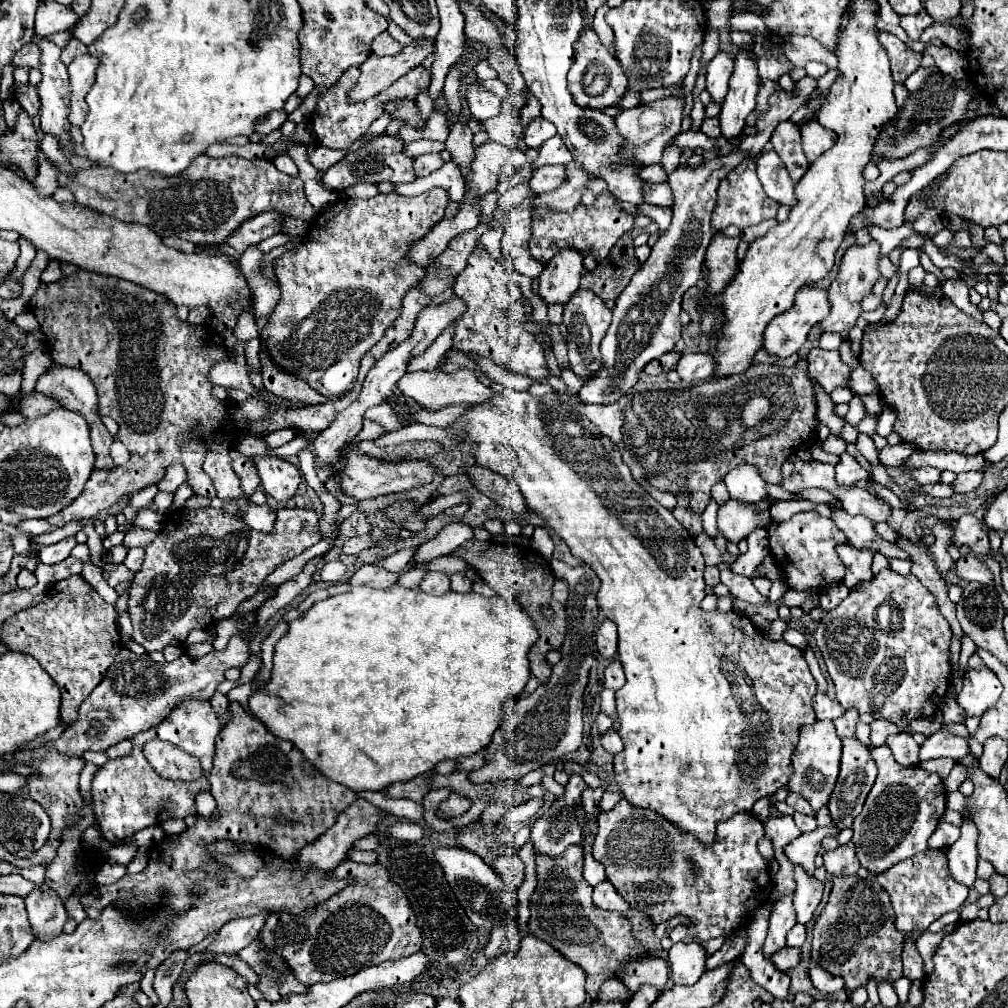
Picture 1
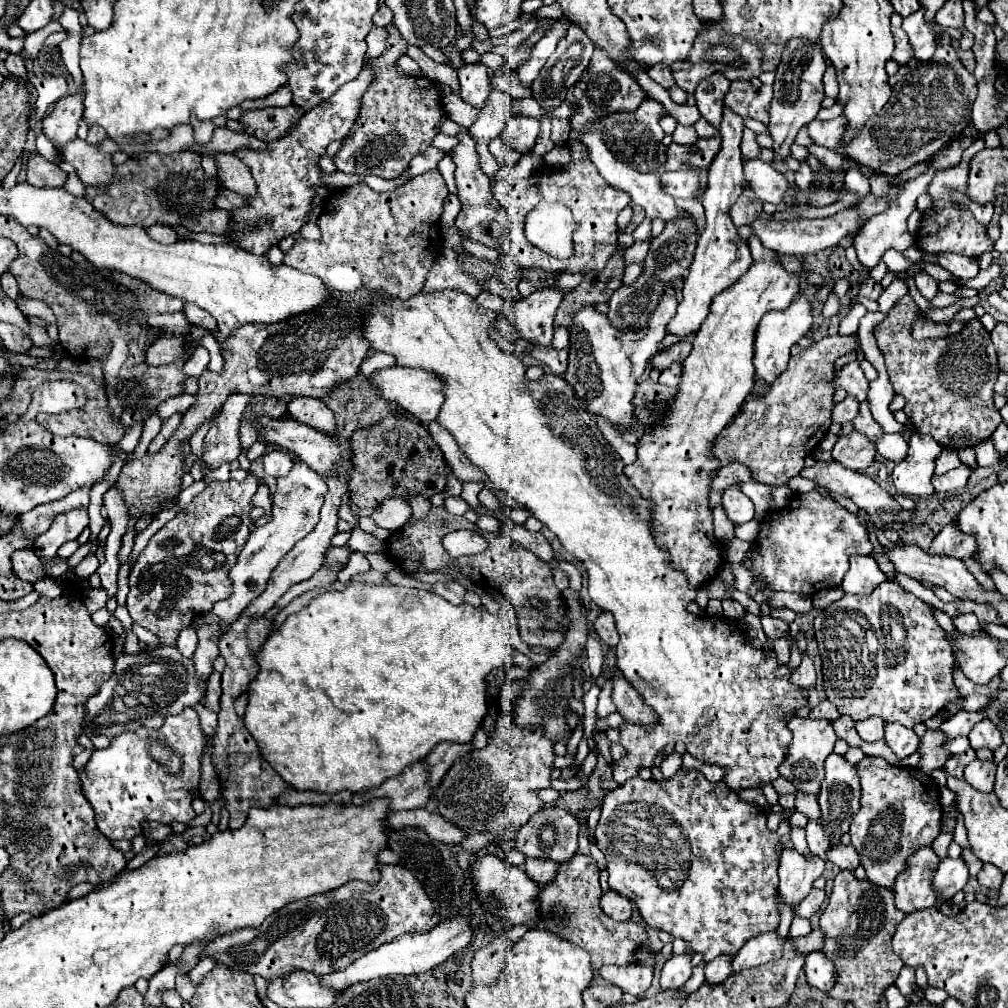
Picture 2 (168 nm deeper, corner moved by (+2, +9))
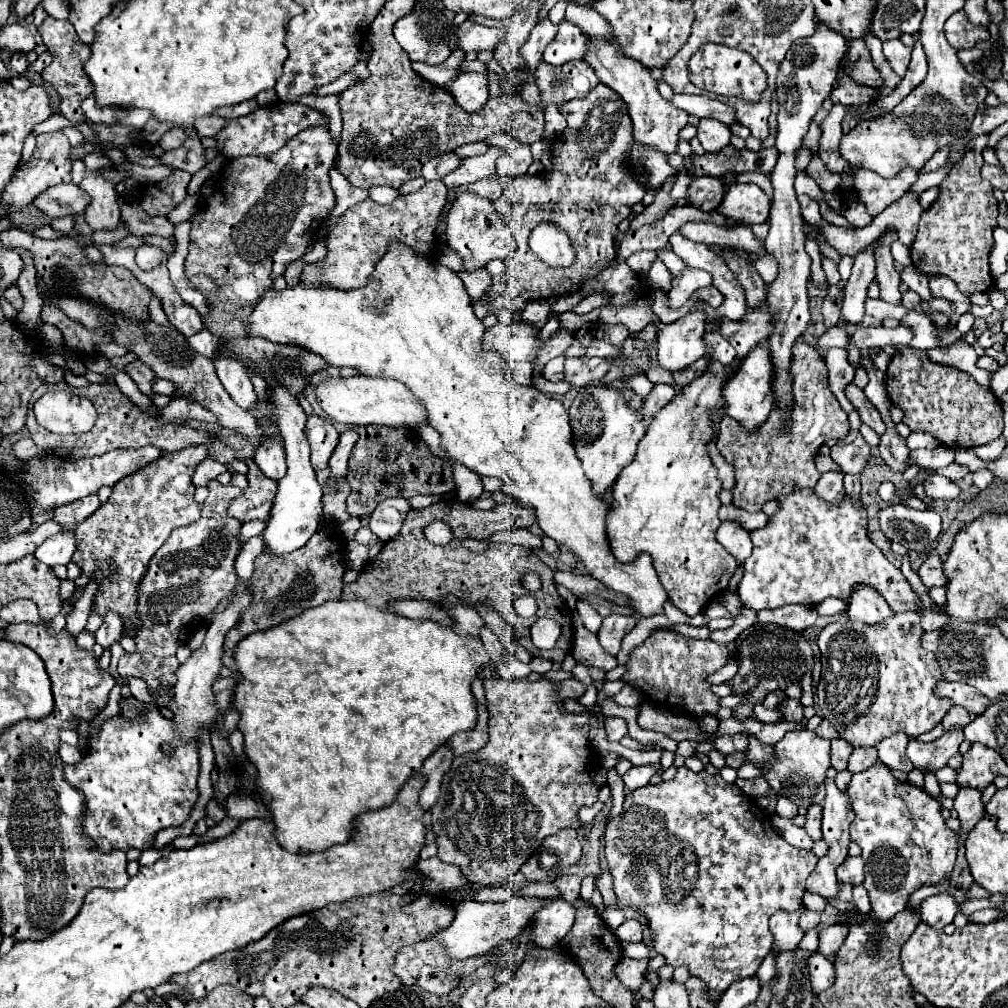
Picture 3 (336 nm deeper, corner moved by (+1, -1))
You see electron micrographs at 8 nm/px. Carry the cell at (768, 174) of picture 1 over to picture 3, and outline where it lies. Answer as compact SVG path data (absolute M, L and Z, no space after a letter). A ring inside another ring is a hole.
M737 183L733 187L727 189L723 203L719 205L719 213L739 219L745 225L753 225L753 223L761 223L767 221L771 203L769 197L765 195L765 191L755 185L755 183Z

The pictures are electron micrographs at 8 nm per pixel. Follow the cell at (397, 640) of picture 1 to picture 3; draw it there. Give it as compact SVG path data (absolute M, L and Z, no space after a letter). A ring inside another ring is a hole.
M339 599L309 609L299 617L281 623L279 627L261 633L251 633L237 645L235 661L243 675L243 681L235 689L233 703L241 711L241 721L237 727L245 737L243 743L245 755L257 769L257 783L263 795L261 799L273 813L273 823L277 827L275 835L279 839L279 845L283 845L291 853L301 853L301 851L325 851L335 843L345 843L351 837L351 821L357 815L361 815L363 811L377 811L383 809L385 805L391 805L403 783L419 771L423 761L437 747L445 745L451 739L451 735L475 727L477 701L471 693L471 683L475 681L481 665L487 665L491 657L479 637L459 635L453 629L453 625L441 625L433 619L407 619L395 613L381 611L361 599L355 601Z

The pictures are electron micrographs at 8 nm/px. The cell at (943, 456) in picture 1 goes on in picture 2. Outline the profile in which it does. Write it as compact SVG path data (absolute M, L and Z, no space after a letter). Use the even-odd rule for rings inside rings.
M882 433L876 441L876 451L884 459L894 461L894 463L898 463L898 461L902 461L902 457L906 457L906 449L908 449L908 443L906 443L906 439L902 439L900 433L896 433L896 435Z

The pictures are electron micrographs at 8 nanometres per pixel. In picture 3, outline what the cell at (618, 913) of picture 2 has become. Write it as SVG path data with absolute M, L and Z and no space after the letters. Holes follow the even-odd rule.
M625 919L625 921L617 927L615 935L617 935L621 941L633 941L633 943L637 943L637 941L643 939L643 933L641 933L641 931L643 931L643 929L641 929L641 923L639 923L637 919Z

